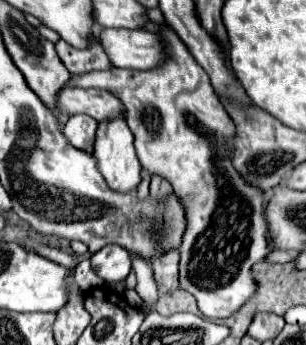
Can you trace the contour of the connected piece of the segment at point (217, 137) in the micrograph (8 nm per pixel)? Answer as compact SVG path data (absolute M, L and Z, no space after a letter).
M165 28L161 32L163 36L163 44L165 44L165 52L167 52L167 58L161 66L149 70L149 72L127 72L127 70L116 70L115 67L110 68L107 72L89 72L89 74L81 74L81 76L73 76L71 78L71 84L69 86L79 86L79 88L101 88L101 90L109 90L113 92L127 108L127 124L135 136L135 148L137 148L137 156L143 164L143 168L149 172L149 174L157 174L165 180L171 182L175 194L181 198L183 202L183 208L185 208L185 214L187 214L187 228L185 228L185 236L183 236L183 242L181 242L181 264L179 264L179 282L181 282L181 288L187 290L189 294L195 296L197 300L197 306L199 310L207 316L207 318L213 318L213 320L223 320L223 318L229 318L233 316L237 310L241 310L241 306L245 302L249 302L249 298L253 296L255 288L257 288L257 282L253 280L251 276L251 268L255 262L261 262L263 258L267 258L267 254L273 250L269 248L269 242L267 242L267 232L269 232L269 226L265 224L265 194L263 192L257 192L257 188L249 188L249 184L245 184L245 180L241 180L241 174L233 168L231 164L231 150L233 150L233 136L235 136L235 124L233 120L227 116L227 110L223 108L223 104L219 102L219 98L215 96L211 84L209 84L209 76L205 74L205 70L193 60L193 56L189 54L189 50L185 48L185 44L181 42L181 38L177 38L177 34L171 30L171 28Z

